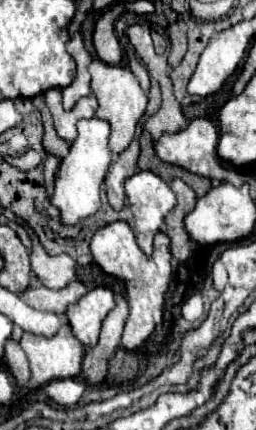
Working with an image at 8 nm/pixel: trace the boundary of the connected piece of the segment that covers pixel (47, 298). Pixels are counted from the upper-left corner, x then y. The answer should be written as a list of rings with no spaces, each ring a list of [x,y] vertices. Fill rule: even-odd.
[[[73,281],[63,289],[47,289],[43,285],[29,287],[19,293],[19,297],[39,311],[53,311],[53,313],[65,313],[65,309],[73,303],[77,303],[87,293],[85,285],[81,281]]]

